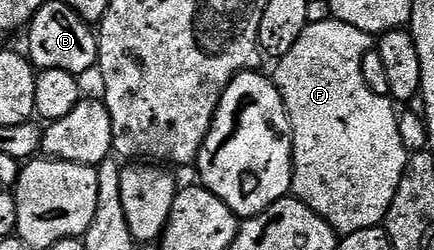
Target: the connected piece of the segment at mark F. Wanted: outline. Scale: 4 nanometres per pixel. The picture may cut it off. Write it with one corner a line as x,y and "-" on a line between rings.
334,18
327,22
309,23
303,30
301,37
295,42
295,46
291,48
286,56
282,56
276,61
277,73
272,73
271,76
273,83
276,84
277,89
281,92
286,110
289,111
289,121
293,131
292,195
305,203
311,210
315,210
315,214
319,214
319,218
327,221
338,234
367,230
386,223
389,213
393,211
393,203
397,198
397,192
400,191
401,184
405,181
405,170
409,167
411,159
411,153
406,148
403,135
400,133
399,112
393,109
395,107
394,101
389,96
375,94
375,90
371,90
371,86
367,86
363,64
365,56
369,52
374,51
374,48
375,40
370,33
363,30
355,30
355,26
351,26
342,20

